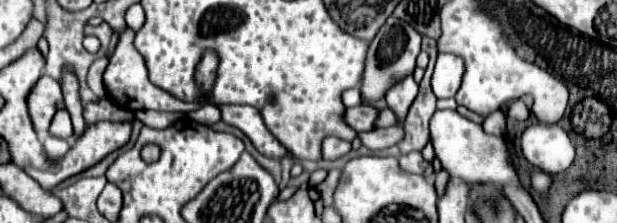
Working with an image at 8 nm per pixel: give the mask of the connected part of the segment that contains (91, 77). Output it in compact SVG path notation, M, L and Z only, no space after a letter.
M98 57L88 69L88 87L90 89L100 89L100 99L106 99L106 89L102 85L102 73L104 73L106 65L108 65L108 59Z

